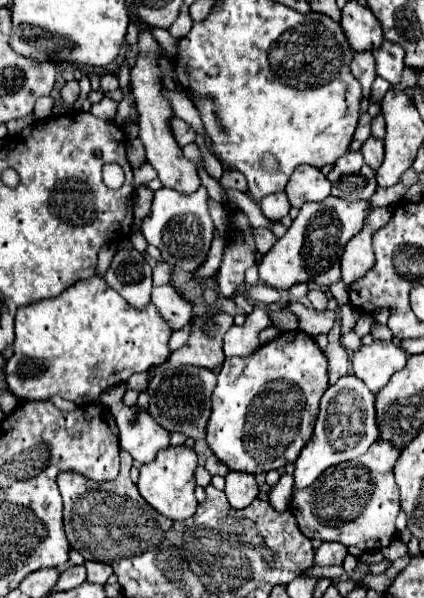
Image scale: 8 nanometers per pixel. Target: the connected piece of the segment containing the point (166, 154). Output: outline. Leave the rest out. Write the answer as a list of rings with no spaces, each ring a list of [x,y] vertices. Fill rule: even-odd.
[[[142,32],[138,44],[140,44],[140,54],[130,72],[130,86],[136,96],[136,108],[140,114],[138,126],[140,126],[140,140],[144,142],[144,148],[146,148],[146,160],[154,166],[154,170],[158,172],[158,180],[166,188],[172,188],[182,194],[192,194],[198,190],[200,178],[196,174],[194,162],[190,162],[182,156],[180,146],[176,144],[176,140],[172,138],[170,128],[168,128],[168,120],[174,114],[172,114],[170,104],[166,102],[166,98],[160,92],[160,76],[158,76],[158,66],[156,66],[158,64],[158,42],[152,38],[150,32]]]

